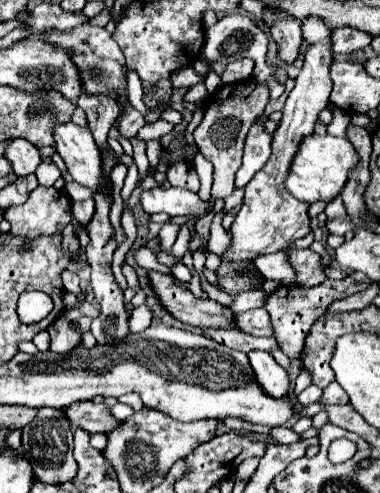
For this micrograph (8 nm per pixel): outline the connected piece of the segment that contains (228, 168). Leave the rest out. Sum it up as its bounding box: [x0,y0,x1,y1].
[194,80,268,200]

